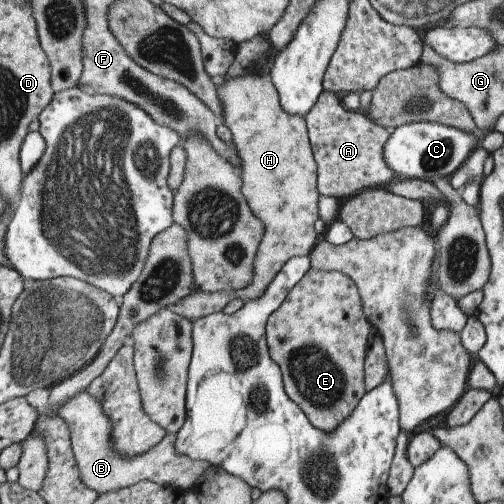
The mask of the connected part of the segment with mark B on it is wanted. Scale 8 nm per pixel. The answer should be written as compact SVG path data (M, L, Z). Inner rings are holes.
M85 390L77 392L67 403L61 404L57 408L56 416L62 419L72 432L71 445L82 482L99 495L138 484L140 481L168 485L181 492L188 491L200 480L199 476L212 467L208 462L179 455L175 449L175 435L168 434L143 455L123 457L113 449L110 419L104 414L102 405Z

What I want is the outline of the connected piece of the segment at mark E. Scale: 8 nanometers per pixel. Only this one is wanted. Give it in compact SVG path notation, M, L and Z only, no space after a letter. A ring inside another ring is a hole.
M315 268L308 269L300 282L288 292L284 302L267 318L265 335L269 355L281 370L284 390L317 429L333 431L351 415L367 391L364 359L370 346L371 328L353 280L338 271L319 271Z

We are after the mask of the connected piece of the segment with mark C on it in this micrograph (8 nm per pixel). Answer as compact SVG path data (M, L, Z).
M418 121L396 127L390 134L384 147L384 158L394 171L395 178L404 176L407 179L430 181L439 178L450 178L451 174L478 148L480 140L490 132L466 132L442 123Z

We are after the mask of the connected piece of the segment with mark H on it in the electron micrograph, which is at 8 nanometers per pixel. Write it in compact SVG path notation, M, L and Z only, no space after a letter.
M268 72L235 79L224 76L215 83L223 104L222 121L231 128L232 143L241 158L241 191L251 211L263 222L264 236L257 248L253 279L246 288L233 293L193 290L170 307L178 316L191 321L222 311L230 299L246 302L259 297L287 260L308 256L320 239L314 228L314 222L319 217L317 164L305 117L288 114L281 107L278 91Z

